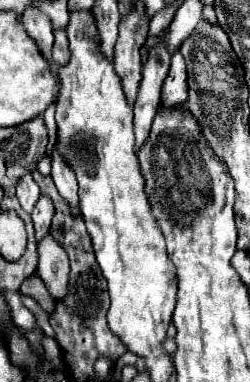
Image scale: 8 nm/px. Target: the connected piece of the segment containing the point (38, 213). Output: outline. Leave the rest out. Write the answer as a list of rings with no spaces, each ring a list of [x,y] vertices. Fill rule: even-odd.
[[[41,195],[41,199],[37,201],[37,205],[35,205],[33,213],[31,213],[33,223],[35,223],[35,235],[37,235],[37,241],[39,241],[43,235],[47,235],[53,215],[55,215],[55,207],[53,207],[51,197]]]

